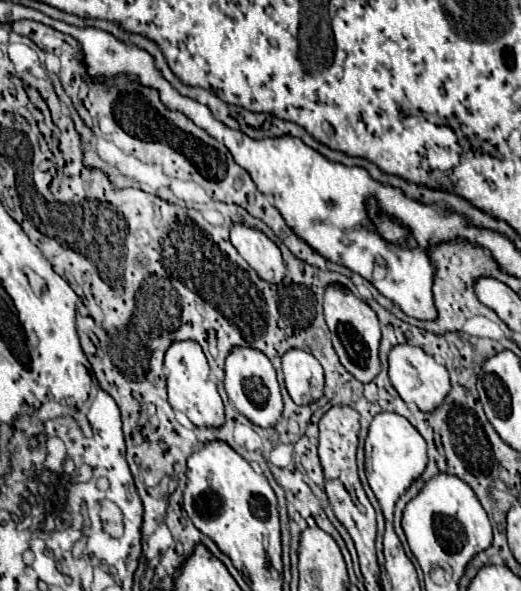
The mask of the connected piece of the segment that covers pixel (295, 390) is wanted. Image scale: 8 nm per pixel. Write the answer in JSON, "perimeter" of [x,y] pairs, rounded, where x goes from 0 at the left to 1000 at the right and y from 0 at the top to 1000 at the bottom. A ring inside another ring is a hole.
{"perimeter":[[[576,589],[553,592],[541,602],[541,626],[553,667],[568,684],[595,684],[618,670],[618,619],[595,596]]]}

